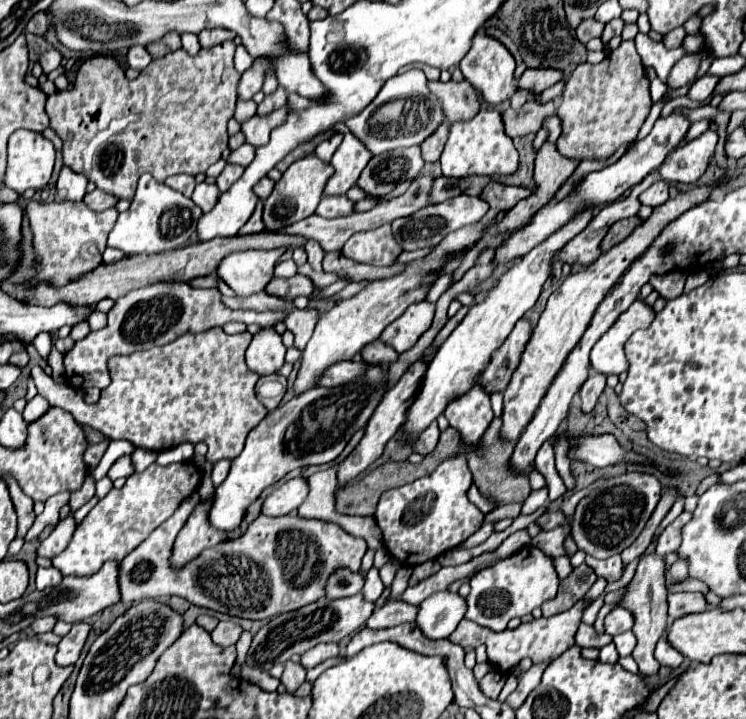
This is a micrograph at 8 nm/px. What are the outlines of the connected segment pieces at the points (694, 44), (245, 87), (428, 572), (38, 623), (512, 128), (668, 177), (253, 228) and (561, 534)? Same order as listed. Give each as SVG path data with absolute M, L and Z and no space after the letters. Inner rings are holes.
M696 32L696 34L690 34L684 38L684 44L682 44L688 52L700 52L704 48L704 36L702 32Z
M254 60L254 66L242 74L240 82L238 82L238 96L242 100L250 100L260 88L262 88L262 82L264 82L264 72L266 68L272 70L272 66L268 64L268 60Z
M430 560L430 562L424 562L424 564L420 564L420 566L416 566L414 568L414 572L412 572L412 576L410 576L410 586L414 586L414 584L418 584L420 580L424 580L424 578L428 578L428 576L432 576L432 574L436 574L440 570L440 564L436 562L436 560Z
M44 616L44 618L34 620L34 624L30 624L30 630L34 634L44 634L44 632L50 632L54 624L56 624L56 618L54 616Z
M526 102L520 110L506 108L502 112L502 122L504 130L510 138L516 136L526 136L526 134L536 134L542 128L542 122L556 112L554 102L548 102L544 106L536 102Z
M708 130L696 140L682 144L658 168L660 176L666 182L684 182L684 184L696 182L706 172L708 160L714 154L716 142L718 142L718 134Z
M264 200L258 202L252 218L244 224L244 228L242 228L240 232L262 232L262 230L264 230L264 224L262 224L262 202L264 202Z
M570 524L558 526L554 530L548 532L540 532L538 536L534 536L530 542L532 546L540 548L542 552L546 552L546 556L550 558L558 558L558 556L566 556L566 548L564 548L564 540L570 534Z

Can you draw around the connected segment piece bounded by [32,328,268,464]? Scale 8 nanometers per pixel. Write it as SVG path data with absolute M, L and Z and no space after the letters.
M210 328L202 334L184 334L160 348L150 348L128 356L112 356L108 360L112 382L102 392L98 404L87 404L81 389L68 386L66 382L54 382L50 376L46 376L46 372L40 366L32 368L32 378L38 388L38 394L44 396L50 402L50 406L70 412L78 424L90 426L108 436L110 440L128 440L136 448L146 448L154 452L170 450L184 442L206 442L208 462L214 464L222 458L234 460L242 452L244 440L250 434L250 430L256 428L268 414L268 410L258 402L254 392L254 386L260 380L260 376L256 372L250 372L250 368L244 362L244 352L250 340L252 336L248 332L228 336L222 328Z

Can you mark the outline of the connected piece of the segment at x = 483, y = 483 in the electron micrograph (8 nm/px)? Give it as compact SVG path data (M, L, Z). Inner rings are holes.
M494 420L490 424L490 428L486 430L480 450L472 450L468 452L468 462L470 462L470 470L474 474L474 484L478 486L478 490L486 496L492 496L500 506L510 504L510 502L524 502L532 490L538 490L546 487L545 478L536 469L529 472L516 472L510 466L510 456L514 452L516 440L506 440L500 436L500 420ZM528 477L529 481L528 482Z

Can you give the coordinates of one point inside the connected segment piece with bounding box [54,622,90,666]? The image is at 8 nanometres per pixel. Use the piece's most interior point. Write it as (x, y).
(69, 649)

